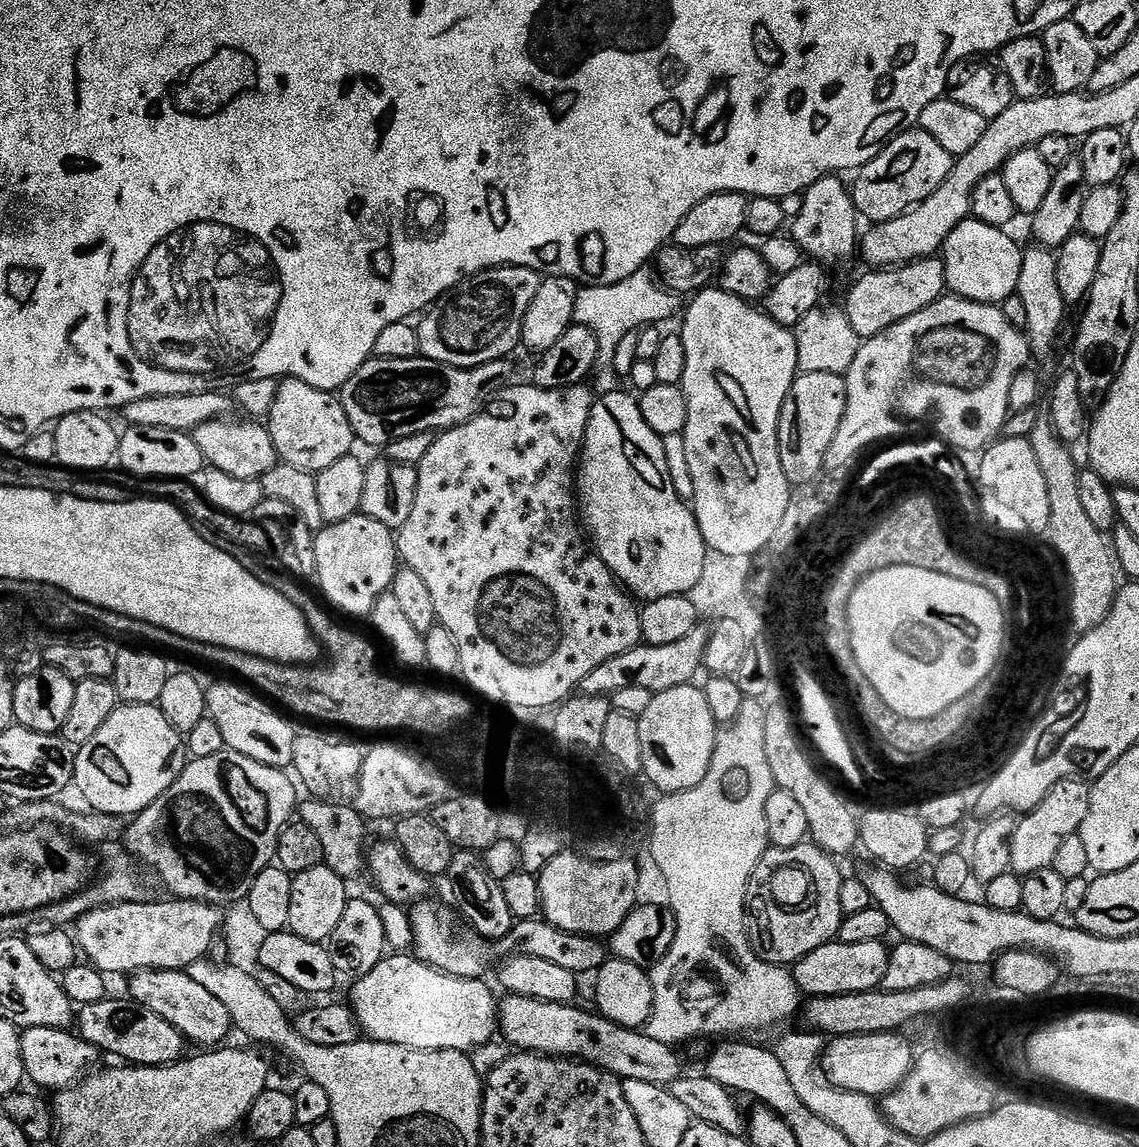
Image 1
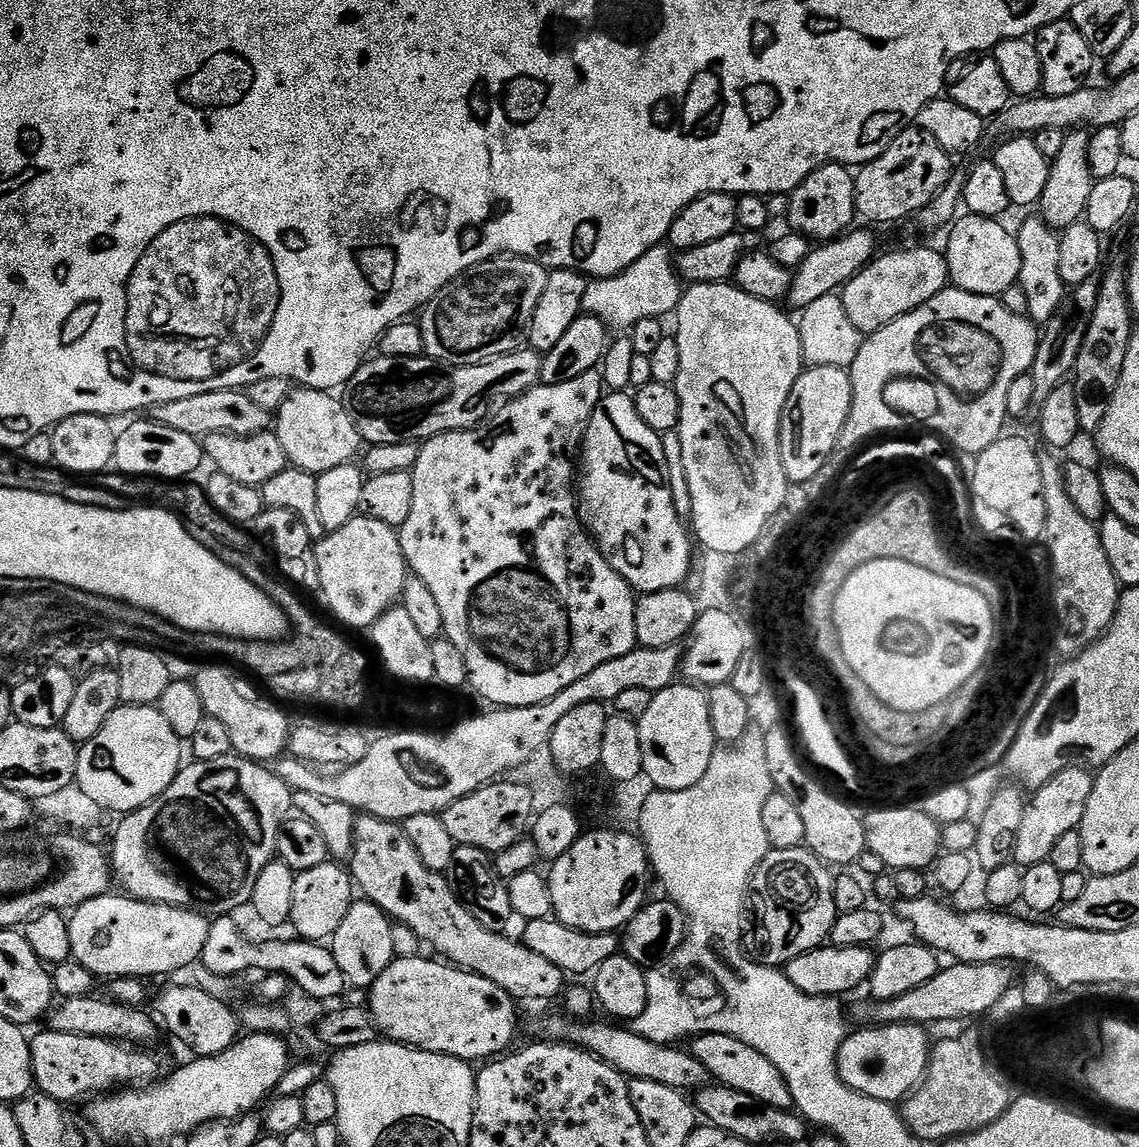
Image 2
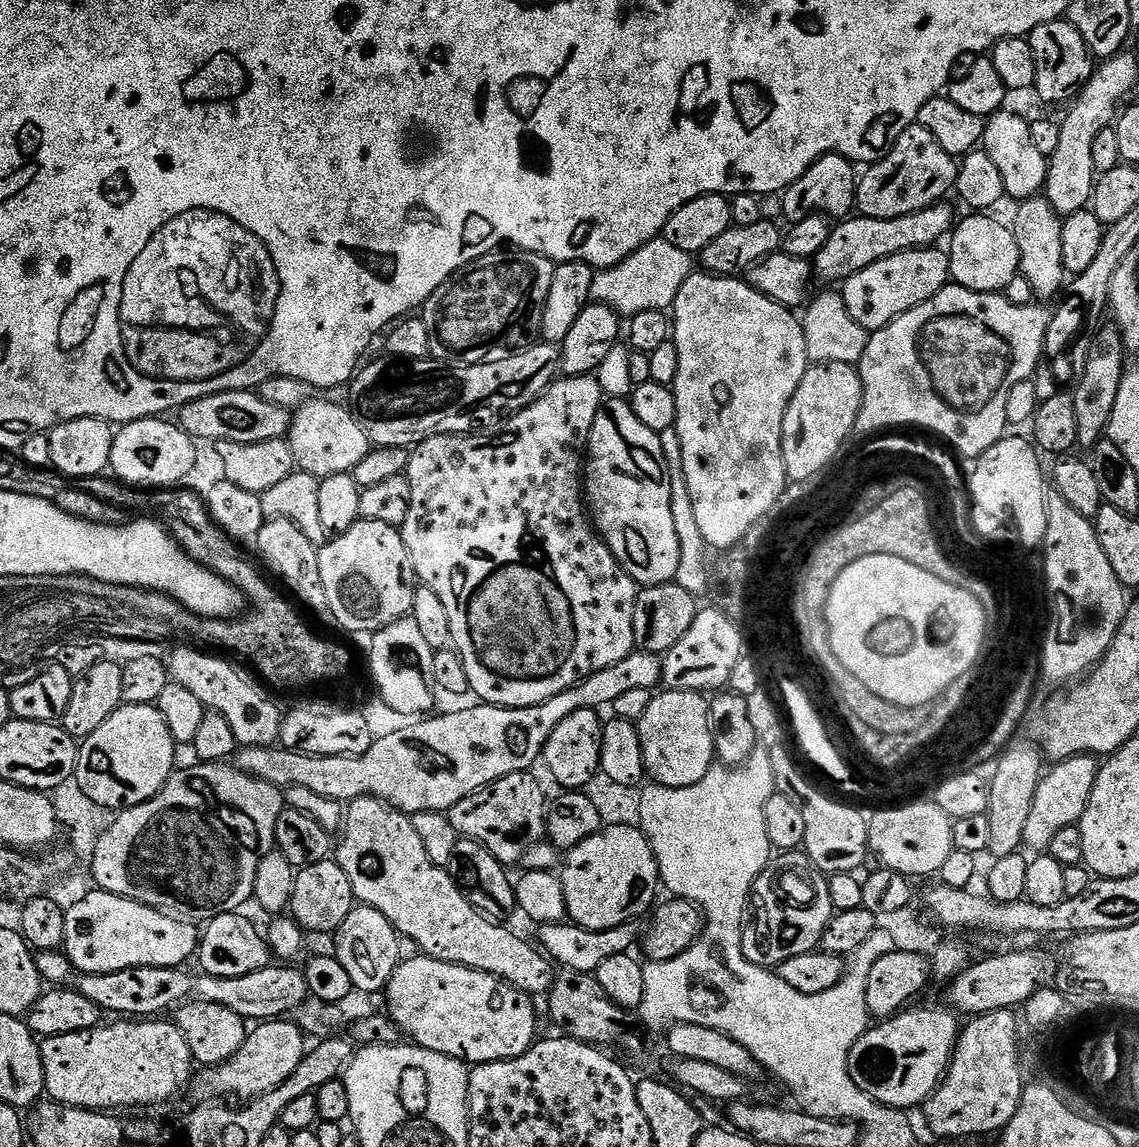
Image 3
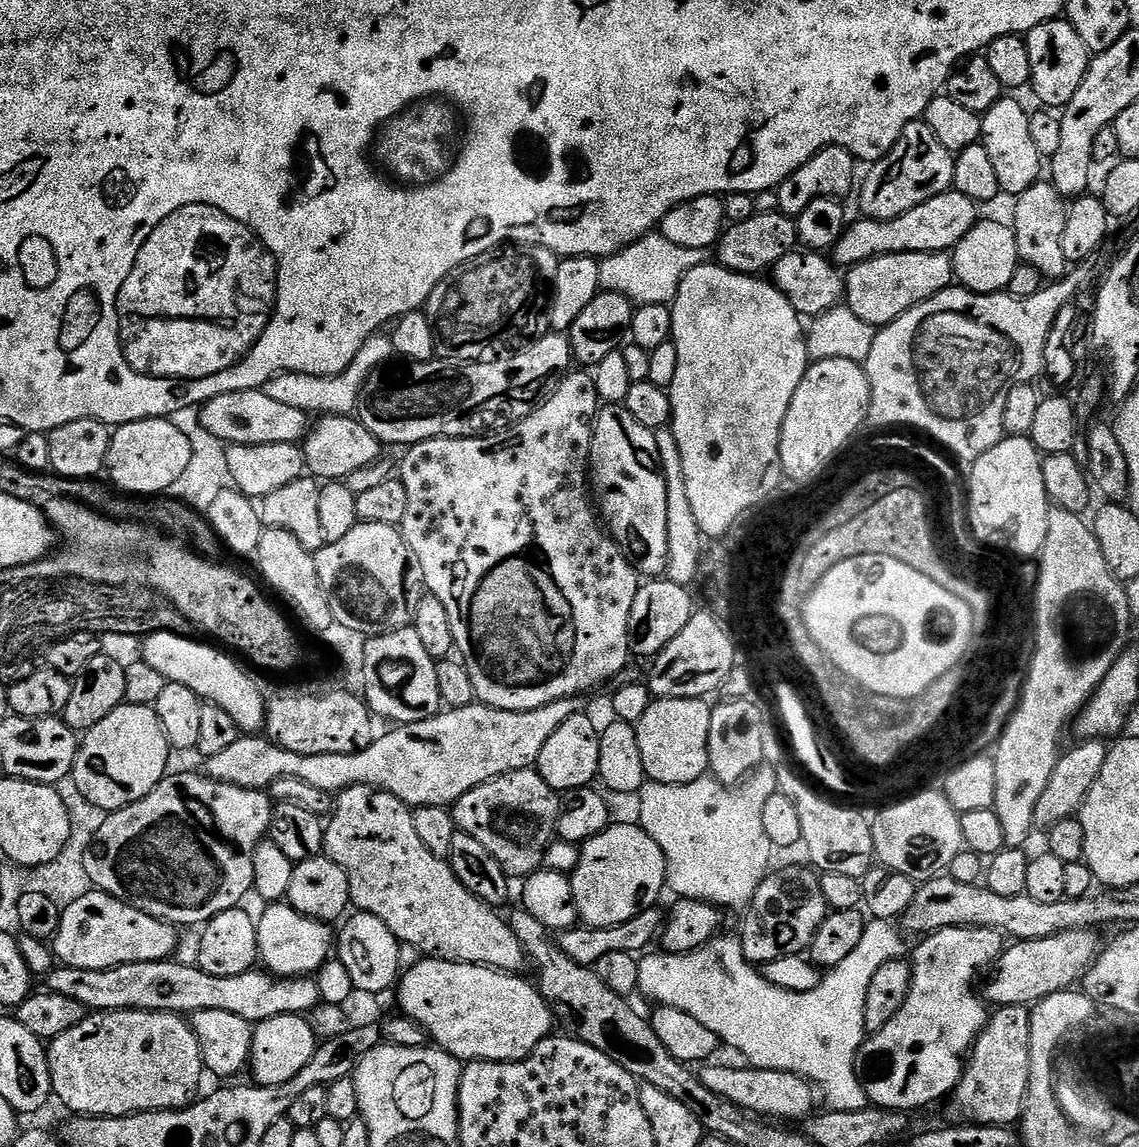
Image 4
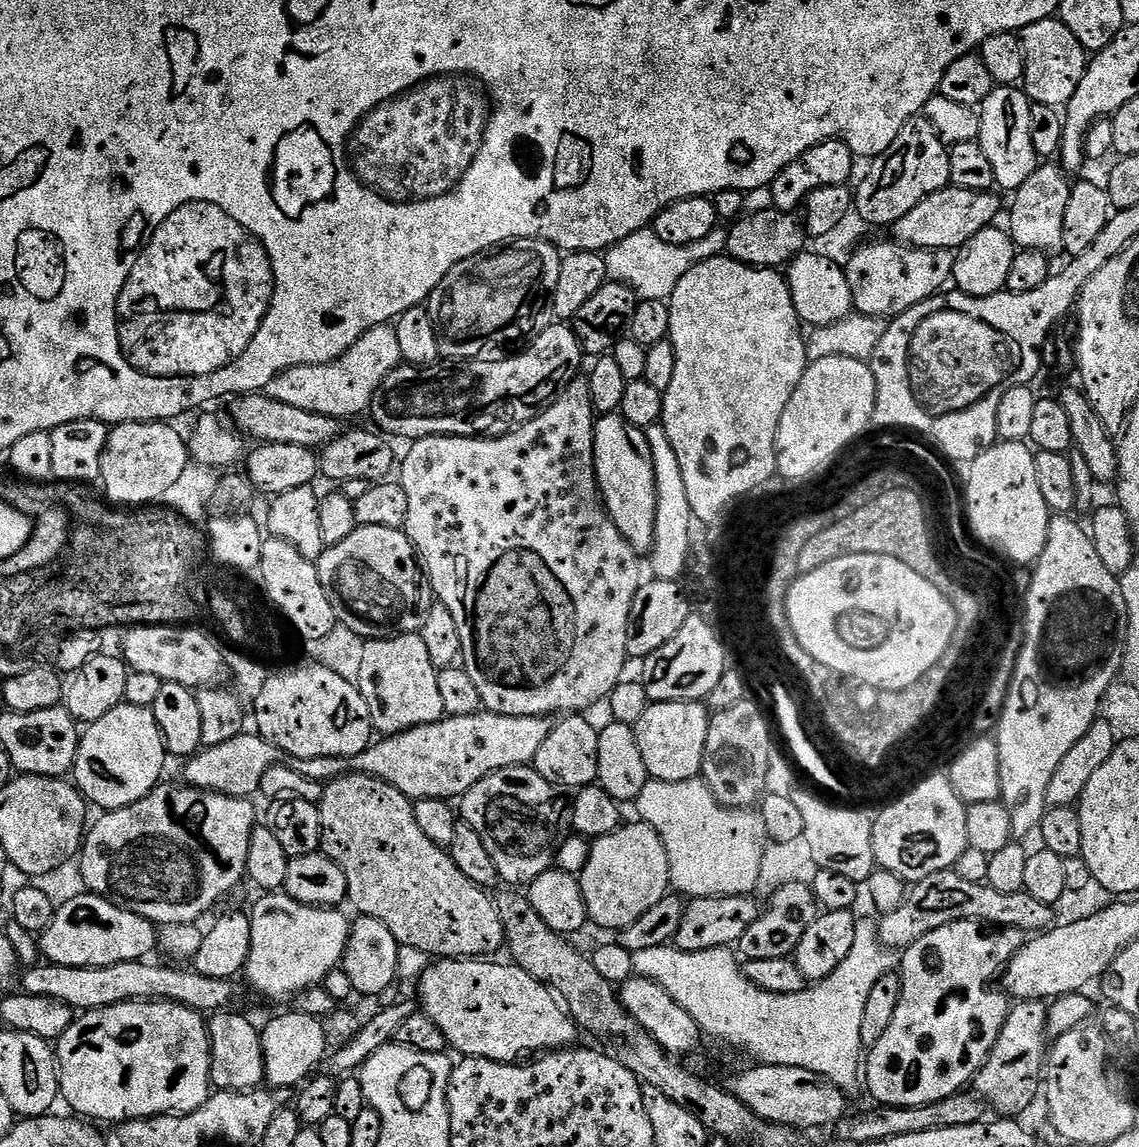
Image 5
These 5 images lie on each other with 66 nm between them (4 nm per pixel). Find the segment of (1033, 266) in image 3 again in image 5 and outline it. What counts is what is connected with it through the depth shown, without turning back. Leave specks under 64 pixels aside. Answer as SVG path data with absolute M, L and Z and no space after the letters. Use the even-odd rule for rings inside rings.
M1044 162L1037 166L1034 174L1030 174L1030 178L1026 178L1026 182L1022 182L1020 189L1011 197L1012 213L1008 216L1006 231L1017 249L1043 252L1049 258L1055 257L1055 252L1064 252L1062 222L1066 218L1071 193L1072 184L1059 163Z

